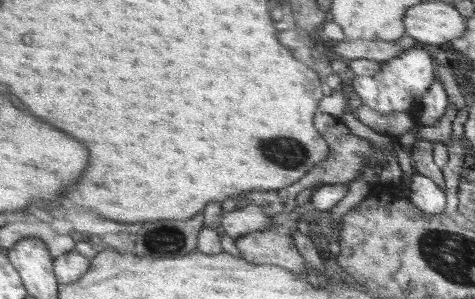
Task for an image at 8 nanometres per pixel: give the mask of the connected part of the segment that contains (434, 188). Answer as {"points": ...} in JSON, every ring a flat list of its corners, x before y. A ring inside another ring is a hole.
{"points":[[414,172,410,180,408,198,412,204,426,213,439,214,444,212,445,193,430,178]]}

